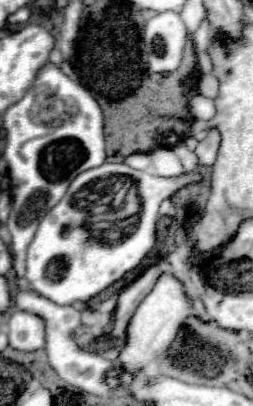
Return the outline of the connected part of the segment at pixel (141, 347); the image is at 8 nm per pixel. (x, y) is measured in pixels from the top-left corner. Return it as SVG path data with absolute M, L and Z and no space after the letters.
M164 274L154 290L142 300L142 304L136 308L132 320L130 320L130 326L128 326L128 344L124 346L124 350L120 352L120 364L124 366L124 372L120 378L116 380L110 380L110 384L114 388L120 388L124 384L128 384L132 380L132 376L128 372L134 372L142 366L146 366L148 362L156 360L160 354L164 354L170 344L174 342L174 338L178 336L178 332L182 330L184 326L184 320L190 316L190 310L188 310L188 302L186 302L186 294L184 294L184 288L178 280L174 280L174 276L170 274Z

